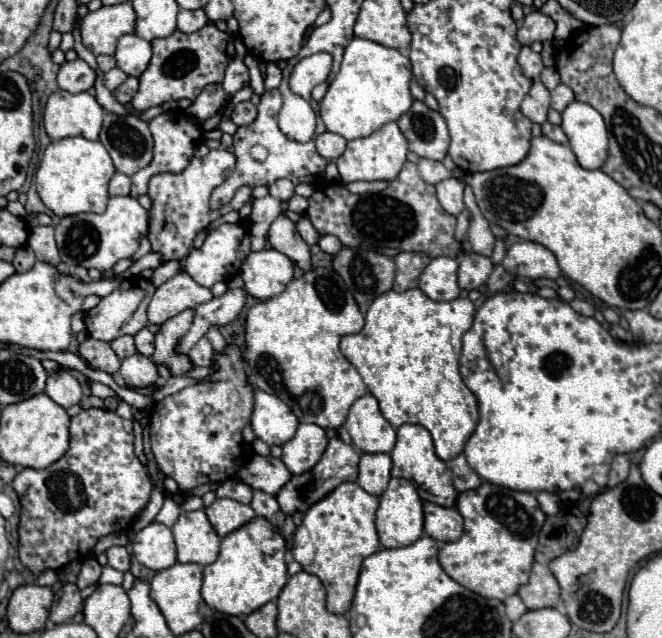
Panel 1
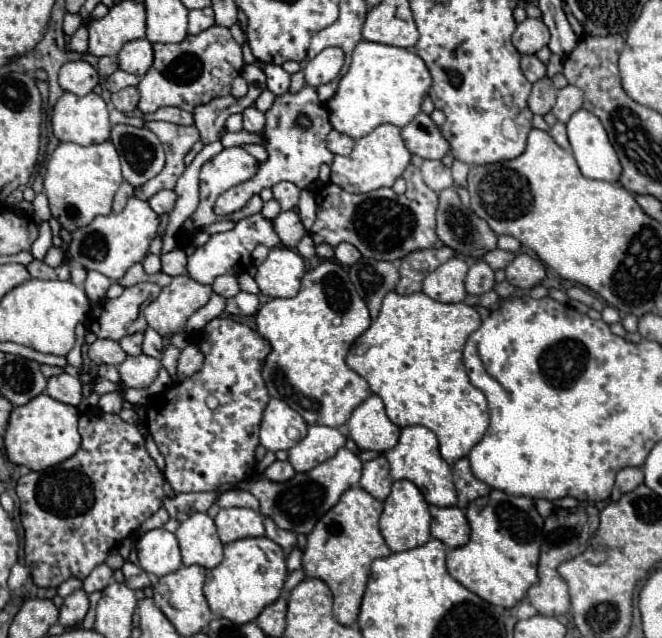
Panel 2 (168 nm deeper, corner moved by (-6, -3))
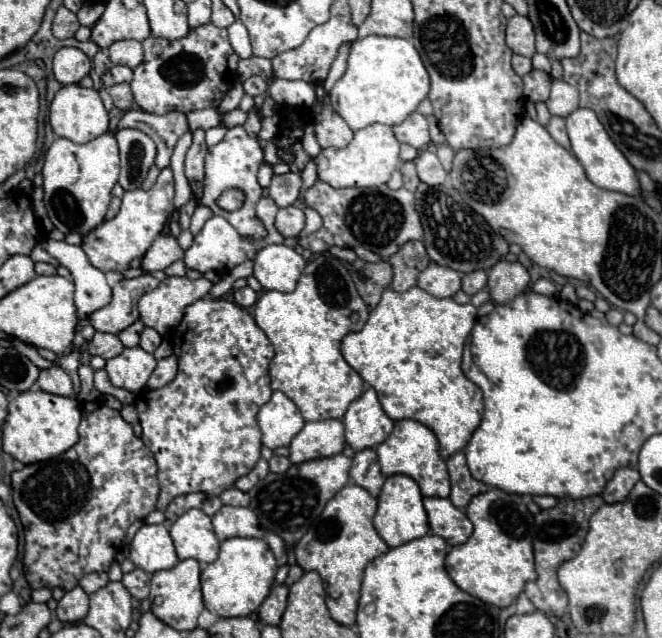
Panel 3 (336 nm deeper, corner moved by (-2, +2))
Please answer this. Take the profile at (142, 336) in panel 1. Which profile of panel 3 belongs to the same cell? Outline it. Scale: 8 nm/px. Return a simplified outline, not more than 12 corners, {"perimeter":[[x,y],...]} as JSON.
{"perimeter":[[144,328],[140,346],[154,352],[162,338],[156,330]]}

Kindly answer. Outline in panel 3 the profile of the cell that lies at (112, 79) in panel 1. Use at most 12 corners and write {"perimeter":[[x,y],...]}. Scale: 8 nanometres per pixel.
{"perimeter":[[114,66],[102,76],[104,86],[132,80],[128,66]]}

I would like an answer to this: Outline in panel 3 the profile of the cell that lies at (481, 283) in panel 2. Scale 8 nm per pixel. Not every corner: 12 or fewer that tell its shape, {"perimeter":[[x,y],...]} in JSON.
{"perimeter":[[484,270],[462,276],[462,290],[472,296],[486,286]]}

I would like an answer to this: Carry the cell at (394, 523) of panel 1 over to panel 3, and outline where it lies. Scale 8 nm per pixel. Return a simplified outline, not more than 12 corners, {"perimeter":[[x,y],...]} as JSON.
{"perimeter":[[386,478],[374,528],[390,548],[430,532],[420,488]]}

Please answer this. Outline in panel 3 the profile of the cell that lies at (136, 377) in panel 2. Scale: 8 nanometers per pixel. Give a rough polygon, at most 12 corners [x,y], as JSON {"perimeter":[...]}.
{"perimeter":[[140,346],[106,362],[110,382],[134,394],[148,388],[154,356]]}

